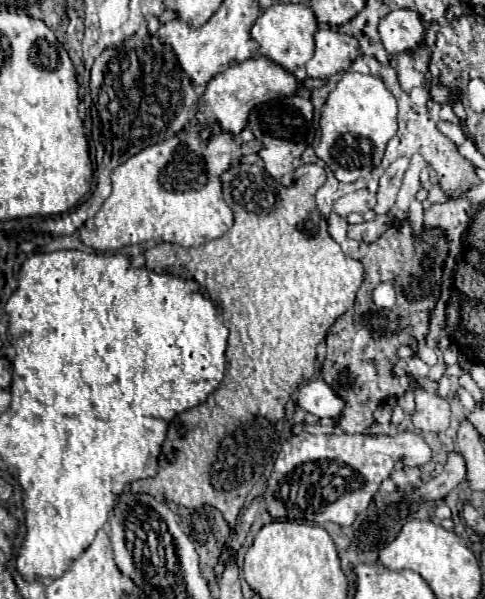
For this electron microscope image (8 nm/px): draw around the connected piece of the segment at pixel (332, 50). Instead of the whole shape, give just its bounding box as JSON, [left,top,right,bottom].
[307,29,359,79]

